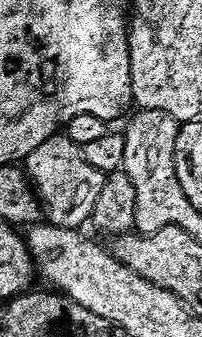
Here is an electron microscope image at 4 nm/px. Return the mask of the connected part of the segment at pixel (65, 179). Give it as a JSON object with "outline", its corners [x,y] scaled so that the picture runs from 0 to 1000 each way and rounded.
{"outline":[[[267,395],[188,430],[183,439],[134,466],[144,484],[158,534],[173,540],[178,564],[213,605],[218,623],[233,629],[238,659],[267,674],[351,674],[396,677],[396,662],[436,665],[446,659],[460,623],[470,620],[470,596],[490,596],[490,573],[520,546],[525,510],[495,496],[475,496],[441,469],[426,466],[406,427],[376,424],[361,412],[302,401],[322,395]]]}

